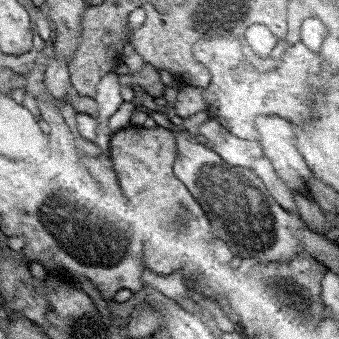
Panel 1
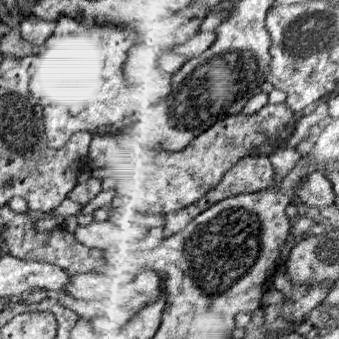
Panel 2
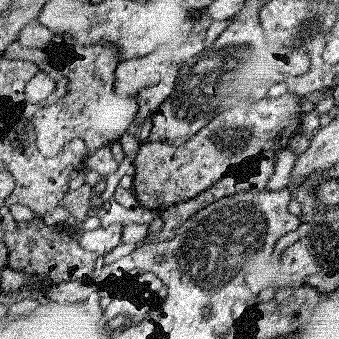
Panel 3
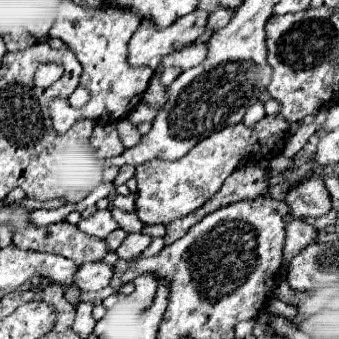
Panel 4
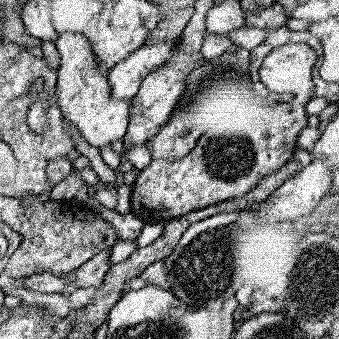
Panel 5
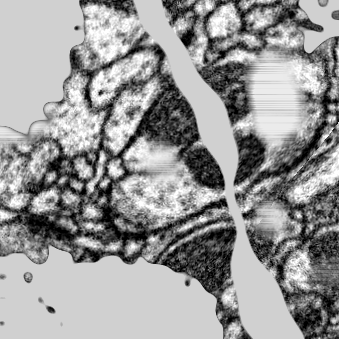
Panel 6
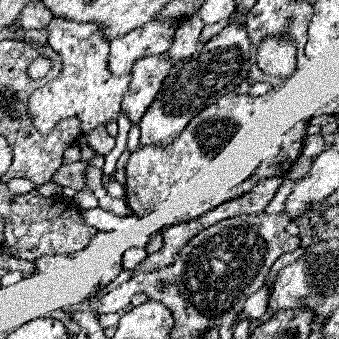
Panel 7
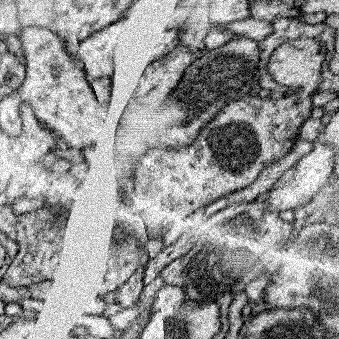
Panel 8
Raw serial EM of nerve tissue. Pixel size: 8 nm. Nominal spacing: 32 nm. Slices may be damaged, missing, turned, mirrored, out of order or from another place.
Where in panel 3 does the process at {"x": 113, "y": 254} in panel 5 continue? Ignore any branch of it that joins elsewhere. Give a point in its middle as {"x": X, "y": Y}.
{"x": 134, "y": 234}

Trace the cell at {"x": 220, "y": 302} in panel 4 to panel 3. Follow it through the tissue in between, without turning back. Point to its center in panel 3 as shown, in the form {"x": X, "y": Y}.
{"x": 206, "y": 266}

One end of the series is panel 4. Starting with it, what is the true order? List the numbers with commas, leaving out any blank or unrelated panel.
4, 2, 1, 3, 7, 6, 8, 5

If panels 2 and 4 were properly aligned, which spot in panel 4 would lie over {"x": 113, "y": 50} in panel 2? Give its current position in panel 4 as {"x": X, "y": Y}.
{"x": 114, "y": 40}

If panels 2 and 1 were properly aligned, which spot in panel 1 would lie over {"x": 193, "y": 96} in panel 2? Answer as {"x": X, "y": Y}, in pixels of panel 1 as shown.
{"x": 228, "y": 186}

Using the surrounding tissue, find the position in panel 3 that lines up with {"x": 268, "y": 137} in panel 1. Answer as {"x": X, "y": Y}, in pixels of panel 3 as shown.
{"x": 138, "y": 80}

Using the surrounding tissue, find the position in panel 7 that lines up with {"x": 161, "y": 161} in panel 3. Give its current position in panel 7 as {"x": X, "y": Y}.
{"x": 151, "y": 166}

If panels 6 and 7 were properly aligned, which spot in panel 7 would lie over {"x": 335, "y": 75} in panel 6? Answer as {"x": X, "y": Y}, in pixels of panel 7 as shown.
{"x": 305, "y": 53}

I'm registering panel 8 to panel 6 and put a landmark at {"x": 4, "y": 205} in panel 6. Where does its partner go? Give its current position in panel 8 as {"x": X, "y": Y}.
{"x": 26, "y": 192}

